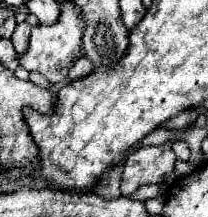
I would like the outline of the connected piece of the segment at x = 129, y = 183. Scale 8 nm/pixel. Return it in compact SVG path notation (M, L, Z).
M172 142L162 146L144 146L132 152L124 162L122 196L134 194L144 184L162 184L164 176L174 172L176 156L170 148Z

